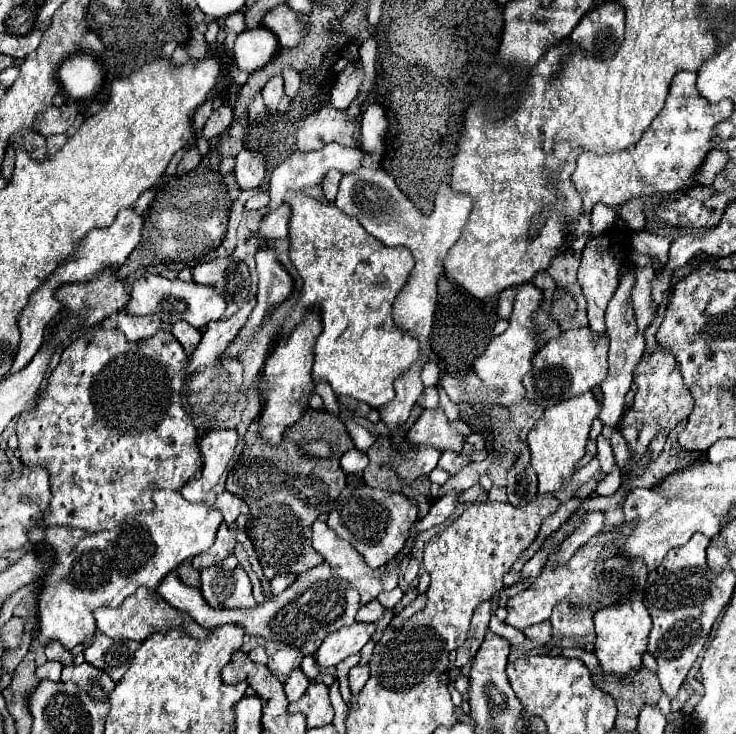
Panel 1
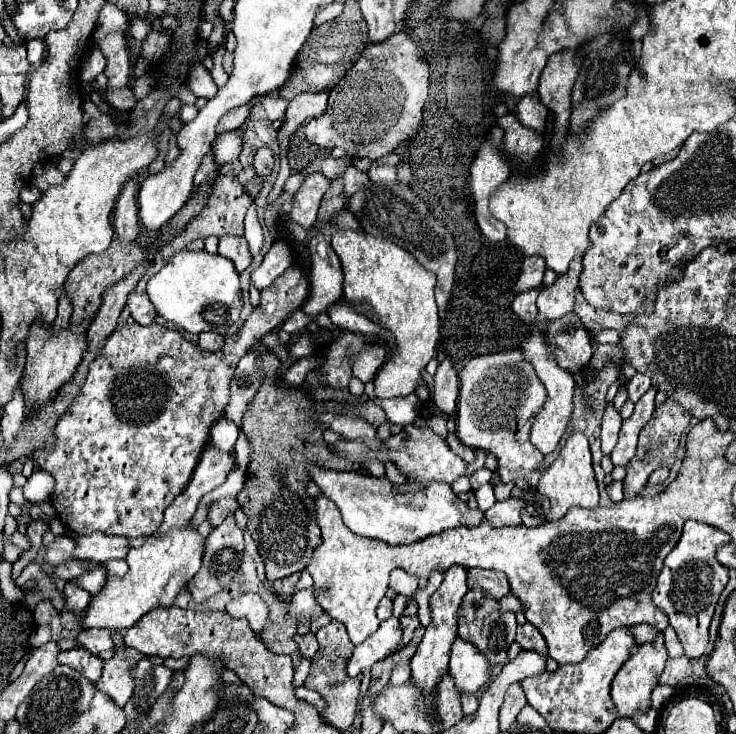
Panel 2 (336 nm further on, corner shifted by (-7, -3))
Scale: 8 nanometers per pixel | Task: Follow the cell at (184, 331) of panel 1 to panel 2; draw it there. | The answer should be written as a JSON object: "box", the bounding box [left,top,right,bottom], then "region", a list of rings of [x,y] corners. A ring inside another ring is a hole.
{"box":[199,332,225,352],"region":[[[203,332],[203,334],[199,334],[199,348],[207,350],[207,352],[217,352],[217,350],[221,350],[223,340],[225,338],[215,332]]]}

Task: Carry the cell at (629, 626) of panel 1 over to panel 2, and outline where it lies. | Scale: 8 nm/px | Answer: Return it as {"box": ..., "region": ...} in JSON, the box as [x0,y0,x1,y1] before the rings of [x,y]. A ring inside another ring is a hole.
{"box":[611,632,667,716],"region":[[[657,632],[653,642],[645,642],[641,646],[633,648],[633,654],[627,658],[627,662],[619,668],[611,682],[611,698],[619,710],[619,716],[631,716],[637,710],[649,710],[649,700],[651,692],[657,686],[659,674],[663,672],[667,660],[667,648],[665,648],[665,638],[663,632]]]}

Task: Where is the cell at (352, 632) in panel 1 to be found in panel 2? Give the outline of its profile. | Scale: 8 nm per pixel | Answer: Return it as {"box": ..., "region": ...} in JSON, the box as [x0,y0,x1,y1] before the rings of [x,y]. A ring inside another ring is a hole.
{"box":[347,616,401,676],"region":[[[391,616],[389,620],[381,622],[379,628],[359,646],[355,646],[353,656],[347,662],[347,674],[357,676],[363,670],[371,668],[375,662],[387,658],[399,644],[401,638],[401,626],[399,618]]]}

